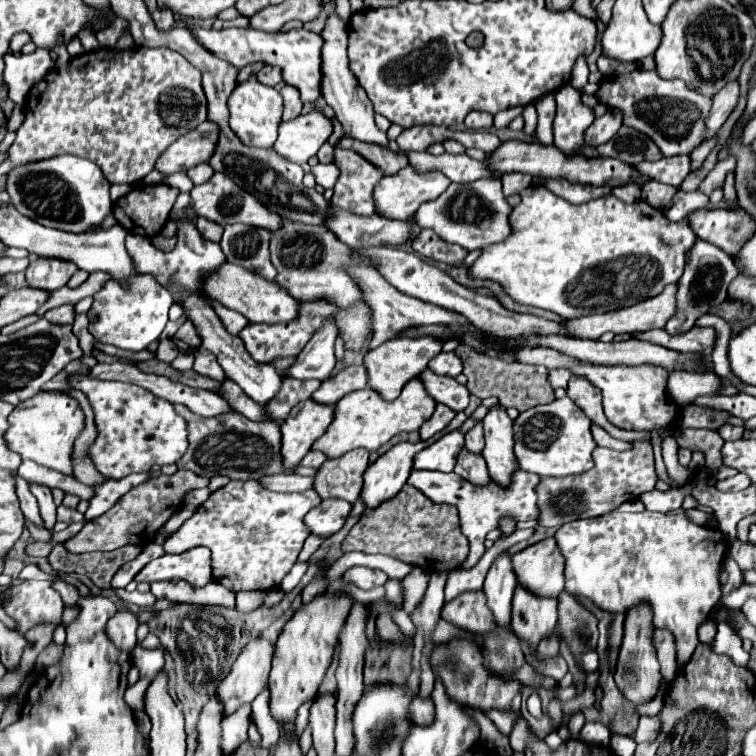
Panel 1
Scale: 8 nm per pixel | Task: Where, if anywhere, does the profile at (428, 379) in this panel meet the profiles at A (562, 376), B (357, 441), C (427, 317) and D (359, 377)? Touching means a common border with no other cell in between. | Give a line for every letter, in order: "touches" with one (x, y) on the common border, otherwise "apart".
A: apart
B: touches (426, 390)
C: apart
D: apart

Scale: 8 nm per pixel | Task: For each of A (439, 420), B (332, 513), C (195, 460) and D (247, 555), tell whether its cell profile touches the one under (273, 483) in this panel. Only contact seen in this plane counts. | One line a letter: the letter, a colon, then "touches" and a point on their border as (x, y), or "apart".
A: apart
B: apart
C: touches (275, 473)
D: touches (282, 491)

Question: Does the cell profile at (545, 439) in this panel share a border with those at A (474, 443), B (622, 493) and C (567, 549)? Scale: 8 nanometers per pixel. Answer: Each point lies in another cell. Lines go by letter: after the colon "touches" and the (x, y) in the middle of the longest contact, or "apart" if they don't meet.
A: apart
B: touches (575, 473)
C: apart

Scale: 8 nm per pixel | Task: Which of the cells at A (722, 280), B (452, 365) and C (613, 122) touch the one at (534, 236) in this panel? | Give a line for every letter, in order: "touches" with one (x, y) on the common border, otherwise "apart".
A: touches (684, 261)
B: apart
C: apart

